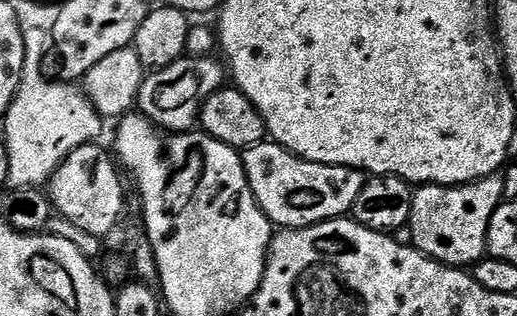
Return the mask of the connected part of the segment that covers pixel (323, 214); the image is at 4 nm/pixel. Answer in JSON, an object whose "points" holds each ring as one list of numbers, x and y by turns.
{"points":[[274,142,254,144,252,148,242,149,241,155,253,198,272,225,280,229,309,228,312,224,346,217,363,189,365,176,358,168,302,160]]}

